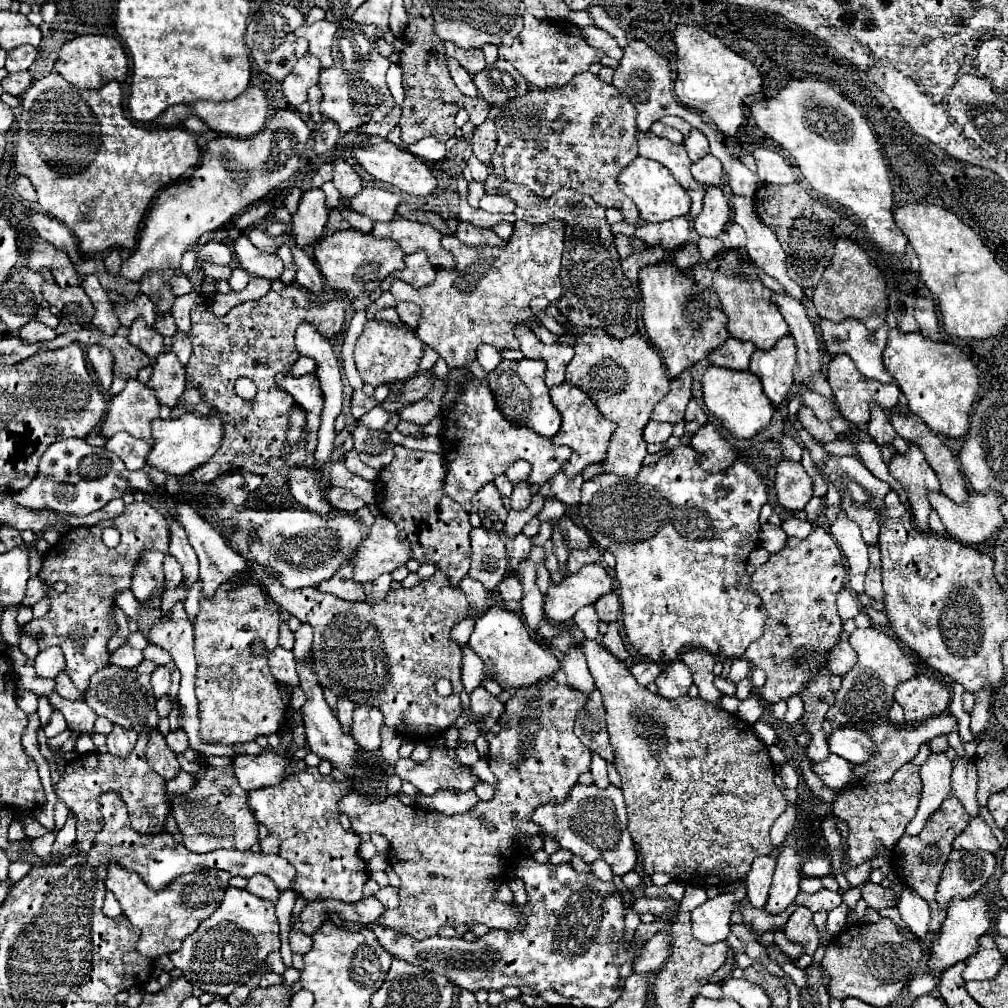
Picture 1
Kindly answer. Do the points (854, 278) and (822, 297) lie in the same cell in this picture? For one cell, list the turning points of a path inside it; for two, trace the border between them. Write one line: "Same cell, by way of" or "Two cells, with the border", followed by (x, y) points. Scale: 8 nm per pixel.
Same cell, by way of (845, 294)

